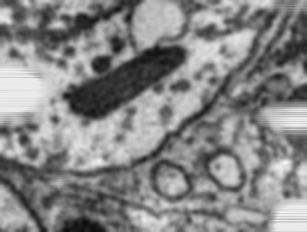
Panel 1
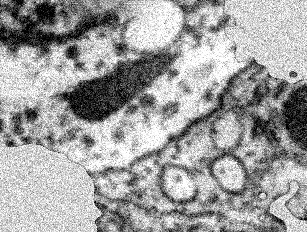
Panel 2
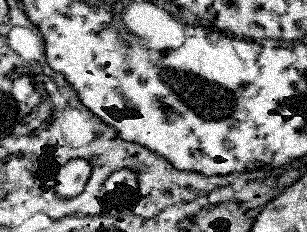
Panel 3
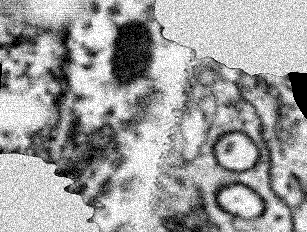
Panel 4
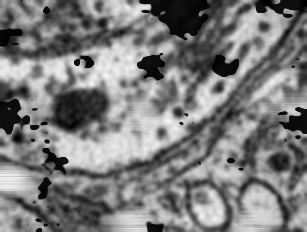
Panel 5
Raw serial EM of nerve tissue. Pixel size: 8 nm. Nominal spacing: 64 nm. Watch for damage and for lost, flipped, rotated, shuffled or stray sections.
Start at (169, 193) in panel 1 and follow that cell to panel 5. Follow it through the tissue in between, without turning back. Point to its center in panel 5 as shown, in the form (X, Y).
(207, 204)

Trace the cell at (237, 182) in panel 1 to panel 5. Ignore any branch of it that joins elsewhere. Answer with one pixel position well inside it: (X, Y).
(259, 202)

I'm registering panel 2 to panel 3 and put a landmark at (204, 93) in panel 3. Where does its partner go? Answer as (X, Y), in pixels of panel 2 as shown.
(102, 93)

